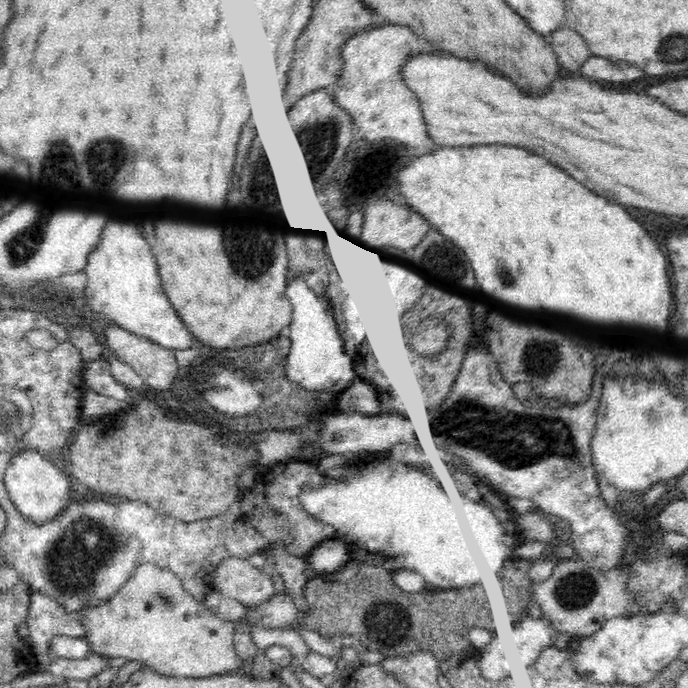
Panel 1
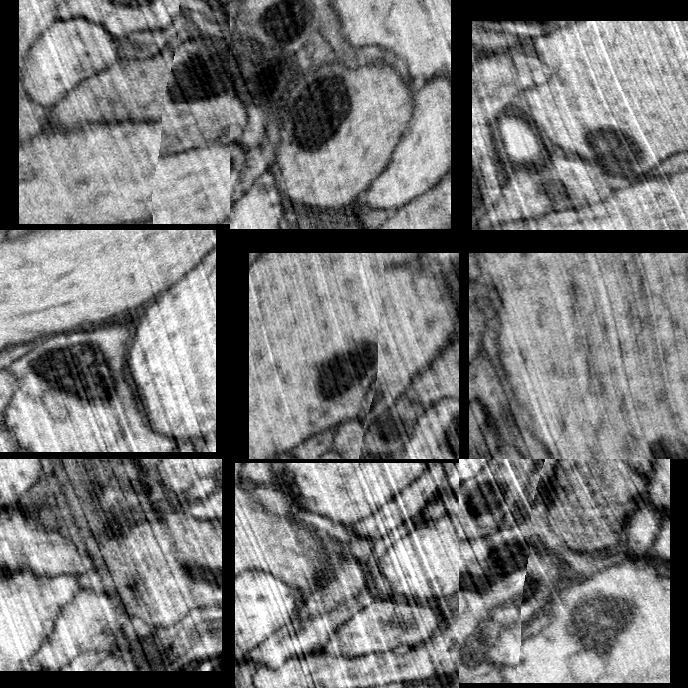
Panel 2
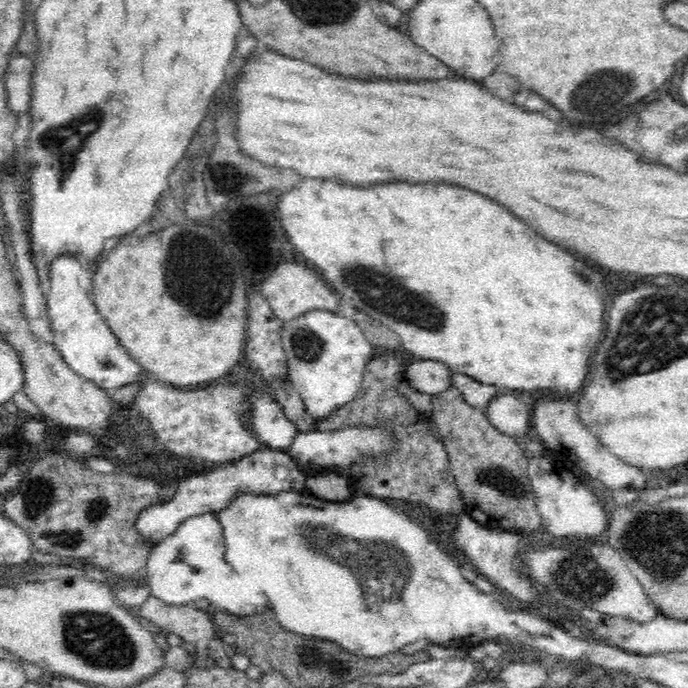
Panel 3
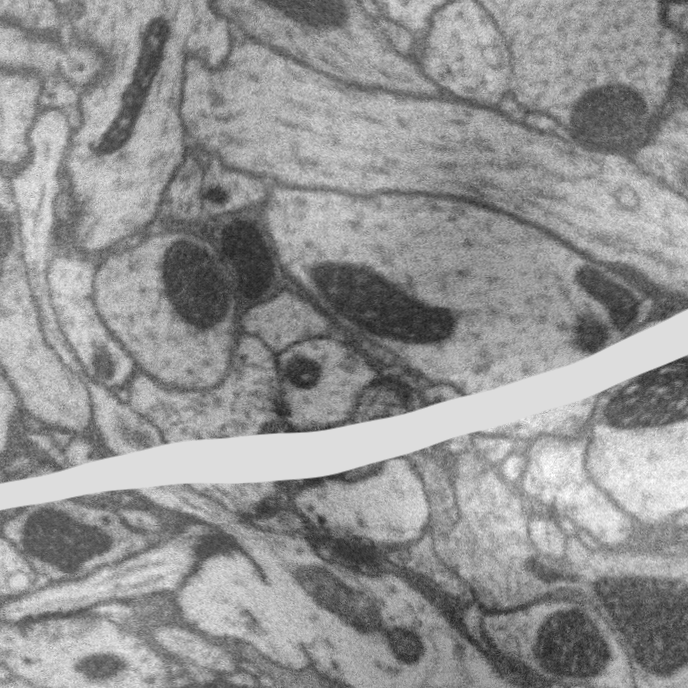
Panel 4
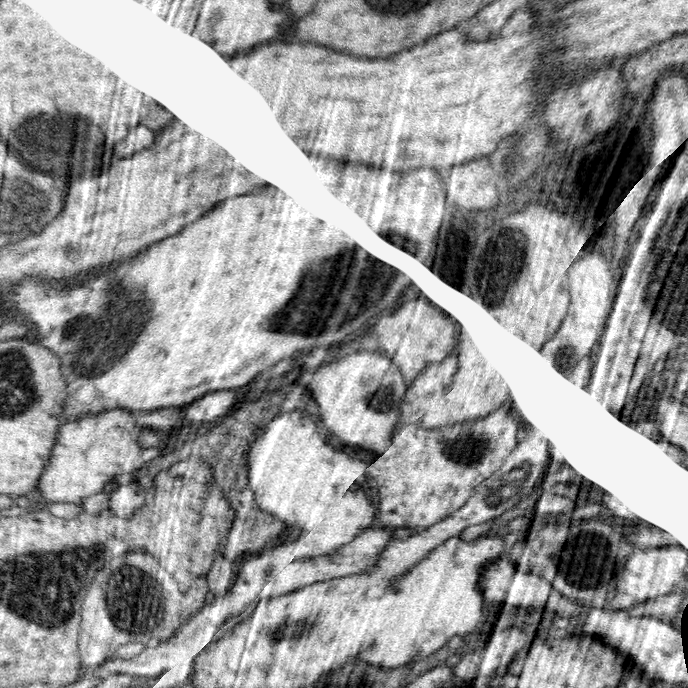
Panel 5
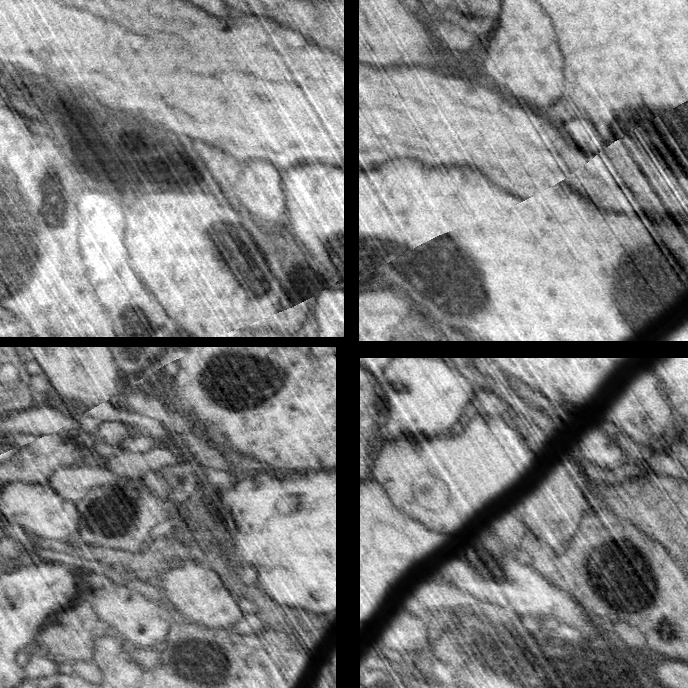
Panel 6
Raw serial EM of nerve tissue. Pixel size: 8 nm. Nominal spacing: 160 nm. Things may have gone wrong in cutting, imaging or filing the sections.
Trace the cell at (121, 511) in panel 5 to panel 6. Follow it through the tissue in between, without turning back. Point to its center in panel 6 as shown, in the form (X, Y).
(599, 448)

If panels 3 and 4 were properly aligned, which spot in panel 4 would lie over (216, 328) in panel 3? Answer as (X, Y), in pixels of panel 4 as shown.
(207, 346)

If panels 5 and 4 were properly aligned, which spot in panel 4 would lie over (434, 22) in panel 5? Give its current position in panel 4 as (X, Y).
(242, 13)

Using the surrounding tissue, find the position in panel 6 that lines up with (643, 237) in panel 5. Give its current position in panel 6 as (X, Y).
(41, 190)

